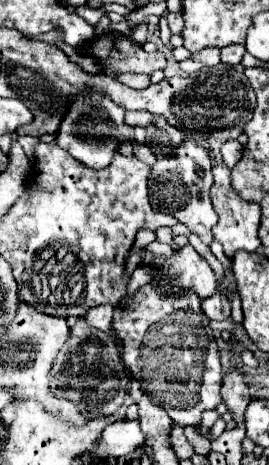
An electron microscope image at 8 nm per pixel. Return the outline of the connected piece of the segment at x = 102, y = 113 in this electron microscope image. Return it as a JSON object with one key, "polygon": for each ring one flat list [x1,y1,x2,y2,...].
{"polygon":[[86,90,72,102,66,118,60,124,60,132,56,134,56,142,86,166,104,168,112,160,120,142,124,138,132,140,132,136,134,136,134,128,124,124,124,108,112,104,112,100,108,100,106,96]]}

